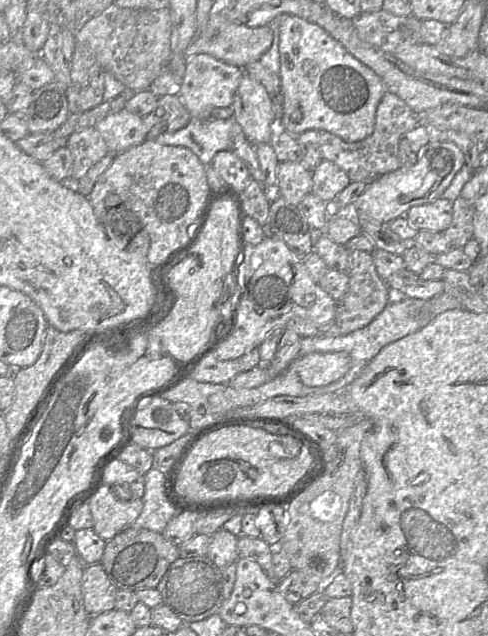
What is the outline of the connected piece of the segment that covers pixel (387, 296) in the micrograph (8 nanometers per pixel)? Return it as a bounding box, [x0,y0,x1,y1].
[318,250,393,337]

